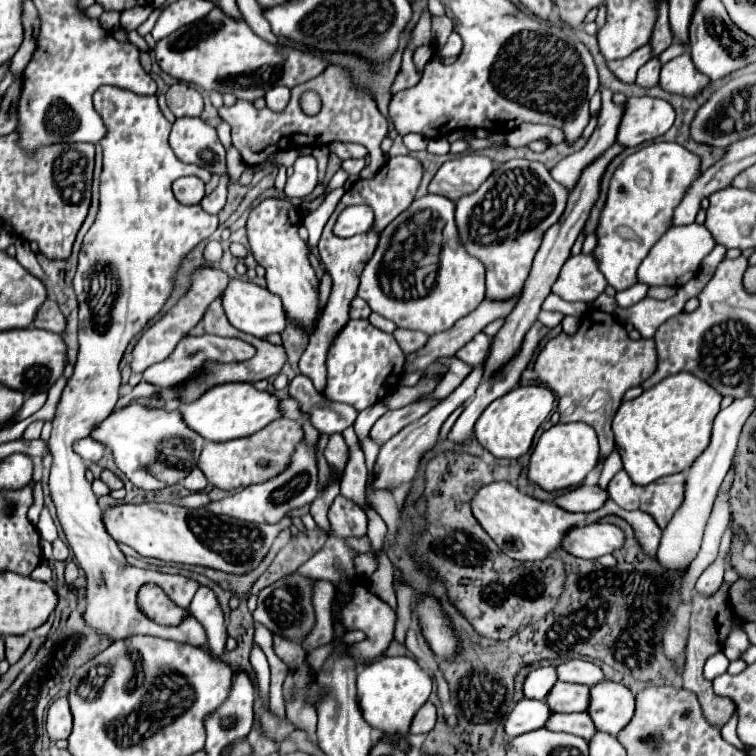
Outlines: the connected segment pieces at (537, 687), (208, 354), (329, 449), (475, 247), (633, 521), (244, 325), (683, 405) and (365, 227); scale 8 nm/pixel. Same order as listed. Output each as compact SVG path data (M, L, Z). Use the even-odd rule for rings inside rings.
M543 666L537 668L533 672L529 672L523 692L527 698L535 698L535 700L545 700L545 696L549 694L549 688L553 688L553 684L557 682L557 672L553 666Z
M185 336L177 348L173 350L173 354L169 358L165 358L159 364L149 366L143 372L143 380L157 386L157 388L171 388L175 384L179 384L181 380L185 380L187 376L191 376L197 368L201 368L203 360L217 360L217 362L241 362L241 360L249 360L255 356L255 348L249 346L249 342L239 340L239 338L221 338L221 336Z
M341 434L330 435L327 446L324 450L324 457L327 458L327 464L335 472L343 472L347 460L349 460L349 450Z
M515 158L515 160L501 164L485 180L485 184L481 184L481 188L477 192L463 196L457 202L455 222L459 228L461 244L465 246L465 250L471 256L475 256L477 260L481 260L485 264L485 270L487 270L487 294L485 296L487 298L509 300L521 292L523 282L529 276L533 256L541 244L541 238L547 232L547 228L561 218L561 214L565 210L565 202L567 202L567 192L561 184L557 184L551 178L549 170L541 162L529 162L523 158Z
M617 506L617 514L633 526L643 548L649 552L649 556L653 556L657 552L657 546L661 540L661 528L657 526L657 522L645 512L627 512L627 510L621 510L619 506Z
M239 278L229 280L229 286L223 292L223 308L225 308L229 322L237 330L253 334L257 338L265 338L269 334L283 334L283 330L289 324L287 312L281 304L281 298L271 294L267 288L261 288L249 280L239 280Z
M683 372L683 374L667 376L653 388L645 390L639 398L623 402L613 418L613 432L615 432L615 444L623 458L623 468L627 470L629 478L635 484L645 486L655 482L657 478L671 476L691 468L693 460L697 460L697 456L709 446L711 426L721 408L721 398L723 396L715 388L709 388L709 384L695 378L693 374Z
M349 206L341 212L335 224L335 234L341 238L351 237L355 234L370 230L374 216L369 206Z

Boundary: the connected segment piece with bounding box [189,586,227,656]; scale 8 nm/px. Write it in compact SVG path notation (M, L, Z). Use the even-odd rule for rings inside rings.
M201 586L191 602L191 608L189 608L189 614L195 616L205 632L207 632L207 638L209 638L209 648L215 656L221 656L223 654L223 648L225 648L225 640L227 640L227 628L225 628L225 618L223 618L223 610L217 602L217 596L215 592L209 588L209 586Z

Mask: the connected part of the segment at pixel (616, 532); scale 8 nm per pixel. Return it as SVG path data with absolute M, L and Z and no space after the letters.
M607 522L573 528L563 540L563 548L579 558L599 558L621 550L621 544L625 544L625 532Z

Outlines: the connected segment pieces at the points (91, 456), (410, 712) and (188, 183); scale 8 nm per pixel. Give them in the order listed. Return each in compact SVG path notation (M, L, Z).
M83 438L83 440L77 440L77 444L73 444L73 450L83 458L83 460L89 460L89 462L99 462L105 454L105 446L93 438Z
M395 656L381 658L357 674L357 702L363 712L363 718L381 734L401 732L401 736L409 734L409 726L417 710L427 702L433 688L431 676L415 662L411 656Z
M185 176L173 184L173 194L181 204L199 204L205 196L205 184L197 176Z

